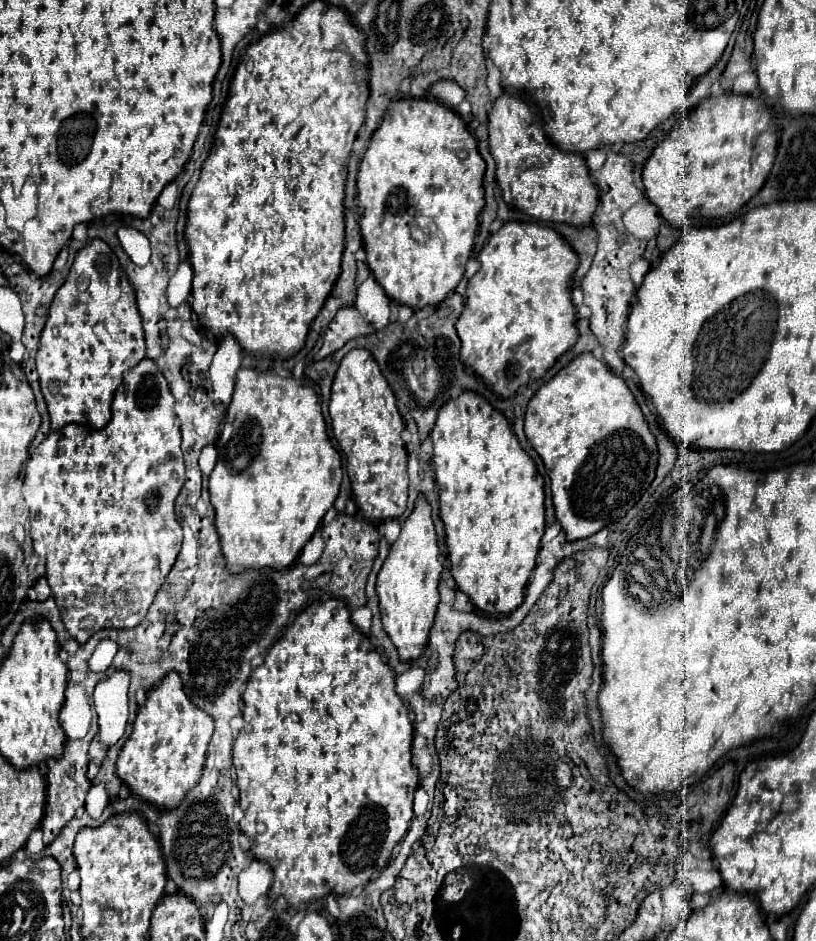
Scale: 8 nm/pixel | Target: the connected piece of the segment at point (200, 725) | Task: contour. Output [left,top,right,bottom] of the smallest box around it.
[115,673,213,809]

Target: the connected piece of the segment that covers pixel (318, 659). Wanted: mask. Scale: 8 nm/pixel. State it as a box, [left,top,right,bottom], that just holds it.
[233,599,417,907]

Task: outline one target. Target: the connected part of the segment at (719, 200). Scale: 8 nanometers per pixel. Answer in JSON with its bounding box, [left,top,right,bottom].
[643,93,777,230]

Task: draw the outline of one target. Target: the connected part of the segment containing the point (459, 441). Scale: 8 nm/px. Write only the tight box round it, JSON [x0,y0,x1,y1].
[431,391,545,615]

